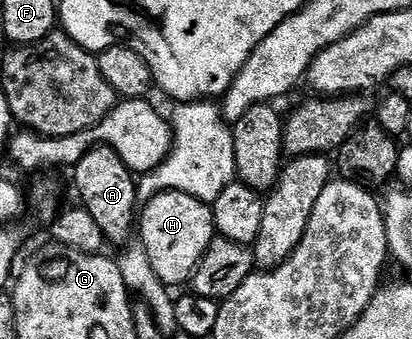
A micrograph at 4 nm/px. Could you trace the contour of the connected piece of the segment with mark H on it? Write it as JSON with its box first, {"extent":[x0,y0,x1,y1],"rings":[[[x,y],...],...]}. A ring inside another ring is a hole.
{"extent":[139,191,214,288],"rings":[[[163,191],[144,203],[139,214],[139,241],[147,250],[156,276],[168,288],[181,286],[184,282],[186,285],[192,279],[214,236],[212,209],[195,196],[183,192]]]}

